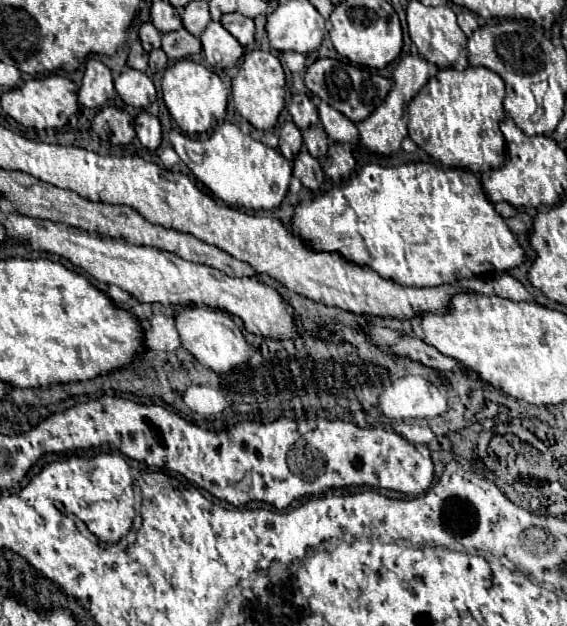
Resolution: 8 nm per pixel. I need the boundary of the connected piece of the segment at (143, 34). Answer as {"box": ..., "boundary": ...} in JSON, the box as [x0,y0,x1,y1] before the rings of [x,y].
{"box":[140,22,160,52],"boundary":[[[146,22],[146,24],[142,24],[140,26],[140,42],[142,42],[142,46],[144,46],[144,50],[146,52],[150,52],[150,50],[154,50],[154,48],[160,48],[160,32],[154,28],[154,24],[150,24],[150,22]]]}

